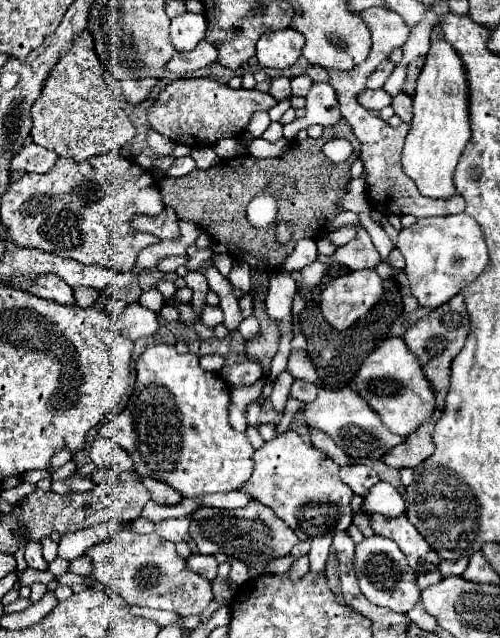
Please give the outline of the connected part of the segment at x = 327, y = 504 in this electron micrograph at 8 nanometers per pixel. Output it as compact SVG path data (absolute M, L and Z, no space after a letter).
M293 430L265 442L259 450L255 450L253 462L253 476L241 488L261 504L273 508L275 514L295 530L299 540L307 540L311 544L307 554L311 560L311 572L323 572L333 534L347 530L353 518L353 490L341 482L339 466Z

